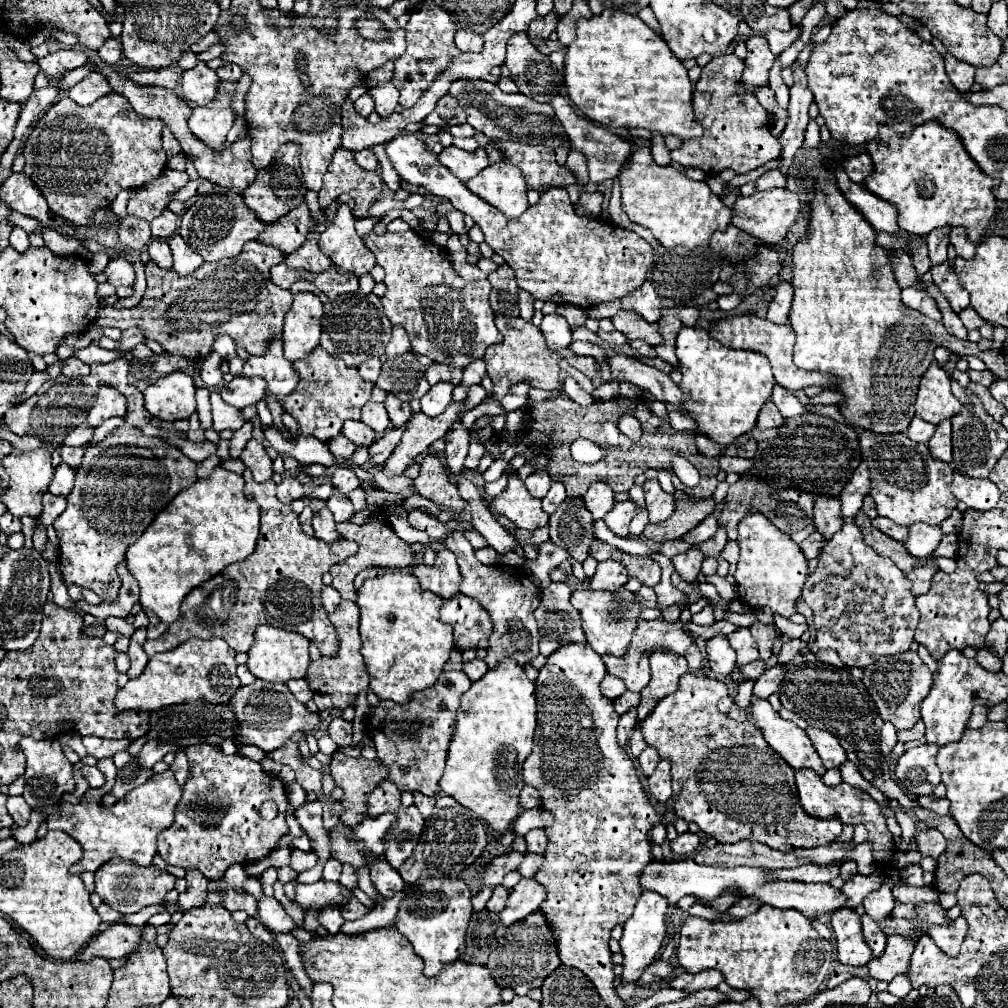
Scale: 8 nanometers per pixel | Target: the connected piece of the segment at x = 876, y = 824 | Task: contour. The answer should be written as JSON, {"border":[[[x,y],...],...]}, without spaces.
{"border":[[[806,768],[796,772],[796,786],[798,786],[800,804],[810,816],[816,816],[816,818],[838,816],[844,824],[864,824],[868,828],[868,840],[872,842],[872,848],[874,848],[874,860],[882,868],[892,866],[892,854],[894,854],[892,832],[886,826],[886,818],[882,816],[880,806],[870,798],[870,794],[866,794],[860,788],[854,788],[850,784],[844,784],[844,782],[840,786],[834,786],[834,788],[826,786],[816,772],[806,770]]]}

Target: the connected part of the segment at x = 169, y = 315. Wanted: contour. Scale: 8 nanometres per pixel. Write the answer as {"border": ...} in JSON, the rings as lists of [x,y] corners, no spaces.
{"border":[[[252,240],[238,256],[238,270],[226,268],[224,262],[204,262],[194,274],[178,276],[174,270],[148,262],[148,288],[142,300],[134,308],[102,306],[96,324],[120,330],[140,326],[148,340],[156,340],[166,352],[190,360],[206,358],[220,334],[232,336],[238,348],[248,354],[262,356],[268,350],[268,340],[282,336],[284,318],[292,304],[292,292],[278,288],[270,278],[270,268],[284,262],[284,258],[280,248],[268,248]]]}

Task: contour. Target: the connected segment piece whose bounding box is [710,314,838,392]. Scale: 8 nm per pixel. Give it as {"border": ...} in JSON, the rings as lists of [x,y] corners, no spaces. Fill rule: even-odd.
{"border":[[[746,314],[746,316],[734,316],[734,318],[726,318],[726,320],[718,320],[714,326],[710,326],[710,336],[716,338],[718,342],[722,342],[724,346],[732,346],[732,348],[742,348],[742,350],[754,350],[764,354],[774,370],[776,382],[786,388],[786,390],[804,390],[808,386],[820,386],[820,388],[834,388],[836,386],[836,378],[828,376],[828,374],[818,374],[818,372],[806,372],[802,368],[796,368],[792,364],[792,348],[794,348],[794,332],[792,328],[786,326],[778,326],[766,318],[758,318],[754,314]]]}

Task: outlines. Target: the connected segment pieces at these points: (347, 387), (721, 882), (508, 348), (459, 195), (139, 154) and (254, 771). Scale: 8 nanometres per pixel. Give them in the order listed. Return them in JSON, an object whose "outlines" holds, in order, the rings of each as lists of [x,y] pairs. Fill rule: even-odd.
{"outlines":[[[[316,346],[304,360],[294,362],[294,370],[298,372],[300,382],[284,400],[284,410],[298,420],[302,436],[310,434],[320,442],[330,442],[340,434],[344,420],[360,420],[360,410],[370,400],[374,384],[362,380],[356,368],[346,366],[344,360],[332,358],[328,352]]],[[[684,858],[678,862],[670,862],[670,864],[658,864],[658,862],[648,864],[640,876],[640,884],[644,890],[654,890],[654,892],[666,896],[670,902],[670,908],[676,906],[678,900],[686,894],[692,894],[700,900],[714,900],[716,896],[722,896],[724,892],[736,892],[738,896],[756,898],[762,904],[770,904],[776,908],[794,908],[808,918],[832,914],[838,908],[846,906],[848,898],[842,894],[842,890],[838,890],[830,884],[804,884],[804,882],[796,882],[796,880],[778,880],[778,878],[768,880],[768,876],[772,872],[774,870],[752,868],[752,866],[738,866],[738,868],[700,866],[692,858]]],[[[496,314],[496,326],[498,326],[500,334],[504,336],[504,340],[500,344],[492,344],[492,348],[488,348],[488,352],[484,354],[488,376],[494,382],[494,392],[490,394],[492,400],[502,400],[502,396],[510,390],[510,386],[514,386],[518,382],[528,382],[534,388],[542,388],[542,390],[554,390],[558,386],[558,364],[562,360],[566,360],[576,370],[584,372],[590,380],[598,378],[598,366],[596,366],[594,358],[578,356],[570,348],[550,350],[544,342],[540,328],[536,328],[532,322],[526,322],[520,316],[508,320],[508,318]]],[[[400,134],[388,140],[384,150],[404,182],[414,186],[424,184],[428,192],[448,198],[456,210],[470,214],[482,228],[486,244],[516,272],[518,286],[532,292],[536,300],[592,308],[634,292],[644,284],[644,276],[652,268],[652,246],[646,240],[620,226],[602,220],[598,224],[596,218],[578,216],[564,188],[544,192],[540,202],[530,206],[520,218],[506,218],[494,206],[472,194],[448,168],[440,166],[436,154],[426,150],[416,134]]],[[[106,94],[104,98],[96,100],[90,106],[80,106],[68,96],[64,96],[50,106],[50,110],[44,114],[44,118],[40,118],[34,124],[30,136],[26,138],[26,144],[22,148],[22,154],[26,156],[24,172],[42,190],[50,210],[56,216],[76,226],[90,226],[92,212],[98,208],[108,208],[120,190],[132,186],[136,188],[144,186],[162,174],[166,166],[166,154],[162,150],[162,136],[160,136],[162,128],[164,128],[162,120],[136,116],[128,100],[124,100],[124,96],[120,94]]],[[[200,744],[184,752],[190,762],[190,776],[172,826],[158,836],[158,854],[170,866],[198,868],[208,880],[220,880],[234,862],[246,864],[268,856],[278,846],[278,838],[288,834],[284,784],[266,774],[258,762],[246,756],[226,756],[218,746]],[[264,802],[278,806],[278,816],[270,822],[258,810]]]]}

